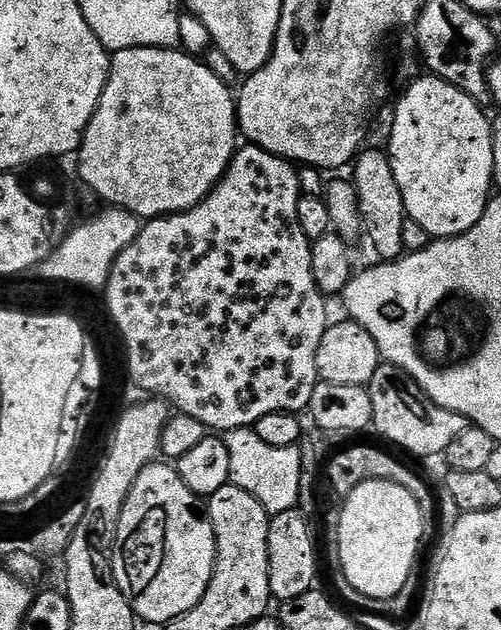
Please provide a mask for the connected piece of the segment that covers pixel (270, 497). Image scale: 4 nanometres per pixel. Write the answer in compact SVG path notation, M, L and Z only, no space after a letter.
M253 428L230 429L224 434L227 452L231 458L232 485L247 491L247 495L255 495L267 512L282 513L298 508L302 500L300 495L301 450L296 445L291 447L271 447L263 443Z

